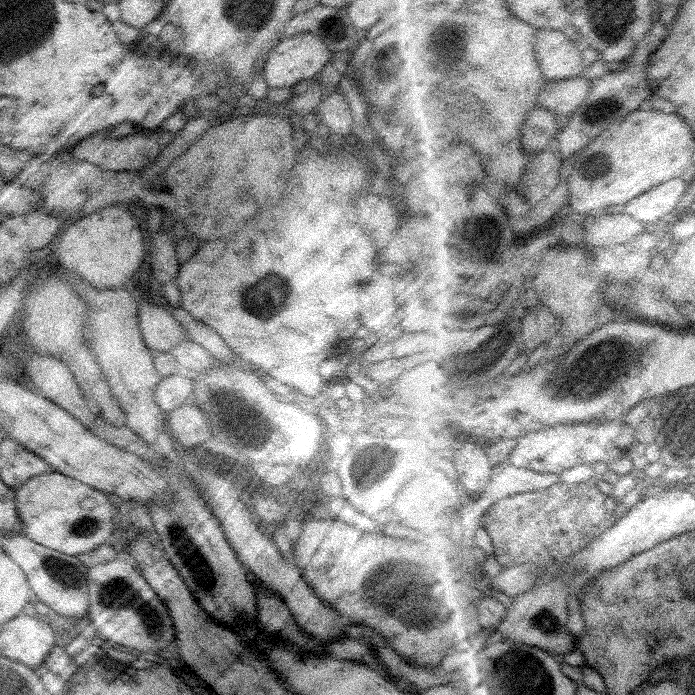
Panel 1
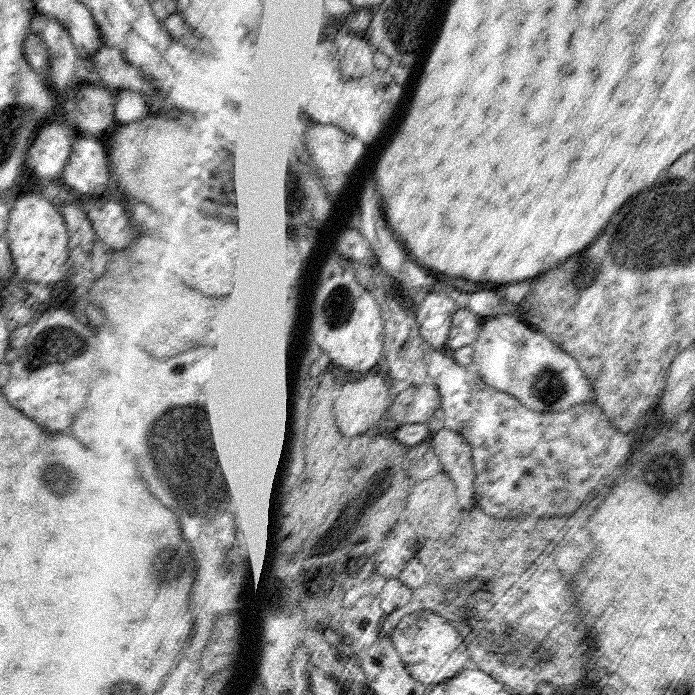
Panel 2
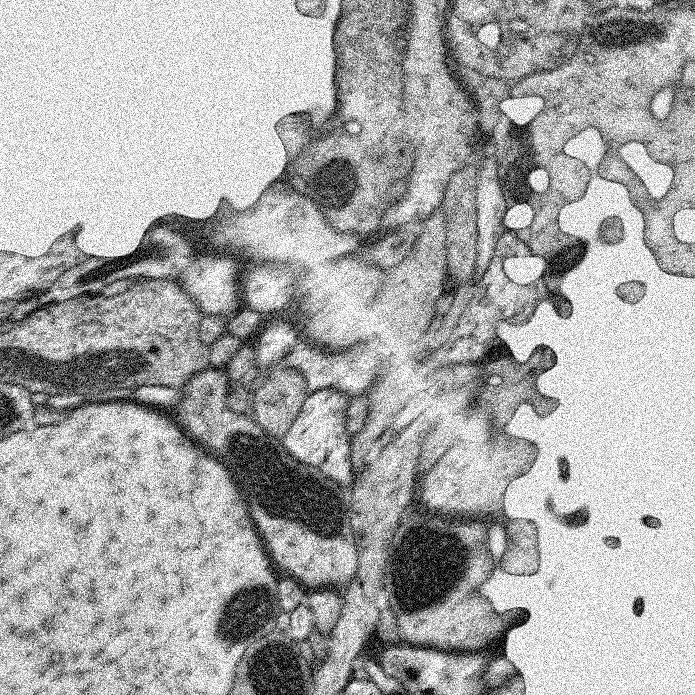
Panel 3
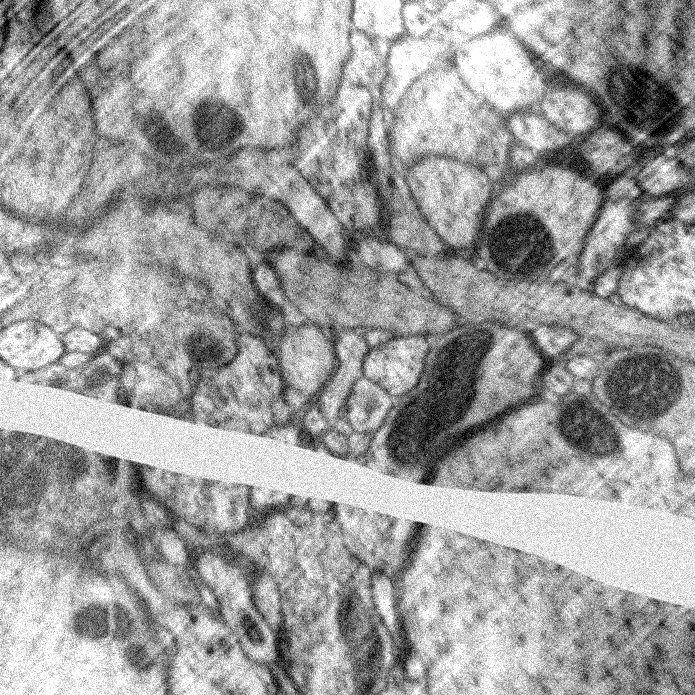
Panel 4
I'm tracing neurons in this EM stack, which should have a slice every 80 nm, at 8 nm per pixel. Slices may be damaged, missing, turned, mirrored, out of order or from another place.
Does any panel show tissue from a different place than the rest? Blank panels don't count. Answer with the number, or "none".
1

